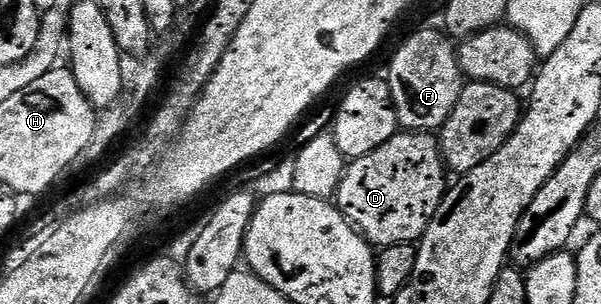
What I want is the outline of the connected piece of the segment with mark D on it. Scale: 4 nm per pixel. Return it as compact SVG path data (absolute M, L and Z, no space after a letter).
M400 130L393 138L389 138L389 142L385 142L385 146L377 146L377 150L350 161L344 167L333 203L342 216L363 233L368 244L379 248L415 244L423 237L437 206L443 201L443 193L449 187L447 176L449 172L443 163L443 155L439 153L438 139L432 133Z

